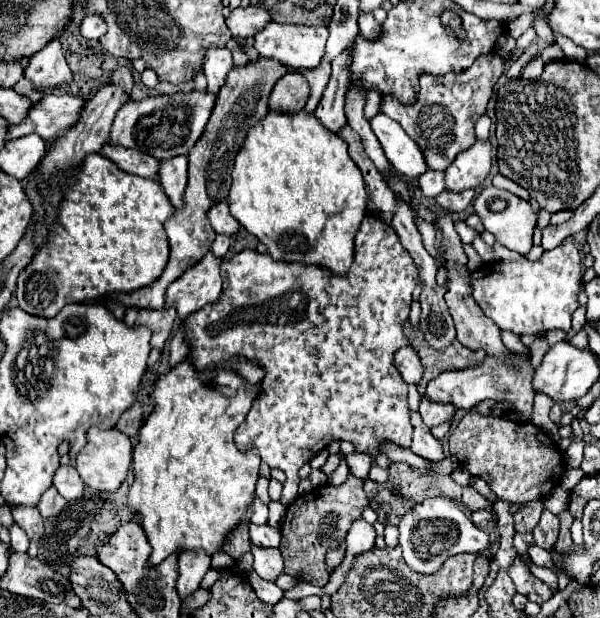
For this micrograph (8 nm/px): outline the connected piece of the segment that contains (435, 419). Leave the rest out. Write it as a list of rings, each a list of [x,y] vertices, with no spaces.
[[[423,398],[419,414],[421,414],[423,422],[431,428],[431,426],[439,426],[439,424],[449,422],[455,416],[455,410],[457,408],[453,408],[453,404],[435,404],[435,402]]]

